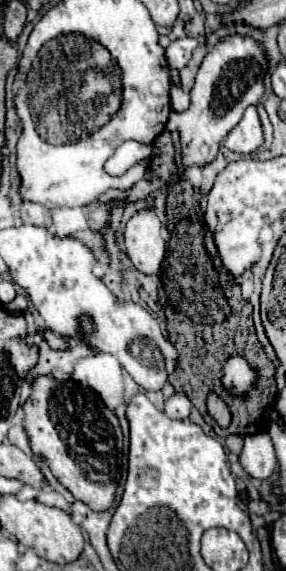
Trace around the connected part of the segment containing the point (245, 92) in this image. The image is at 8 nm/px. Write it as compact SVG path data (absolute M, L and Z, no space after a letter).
M234 34L220 38L202 60L196 74L196 84L190 90L190 108L182 114L170 112L166 128L176 128L182 140L184 166L204 166L216 158L224 136L240 122L250 104L258 104L264 94L264 74L268 72L268 58L264 46L250 36Z

